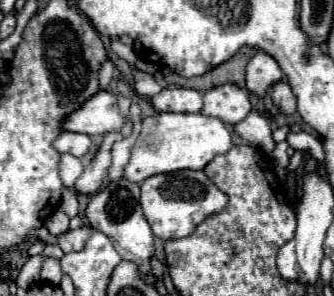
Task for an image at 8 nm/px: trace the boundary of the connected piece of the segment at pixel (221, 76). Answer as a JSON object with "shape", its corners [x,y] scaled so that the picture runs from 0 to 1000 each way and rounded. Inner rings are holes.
{"shape":[[[728,159],[680,213],[662,213],[656,226],[644,226],[644,240],[626,240],[620,253],[596,253],[584,267],[548,267],[542,253],[506,247],[506,253],[494,253],[494,274],[524,280],[536,294],[590,301],[590,307],[620,307],[620,301],[668,287],[668,280],[710,280],[716,294],[728,294],[734,287],[734,226],[763,179],[769,179],[763,159]]]}

